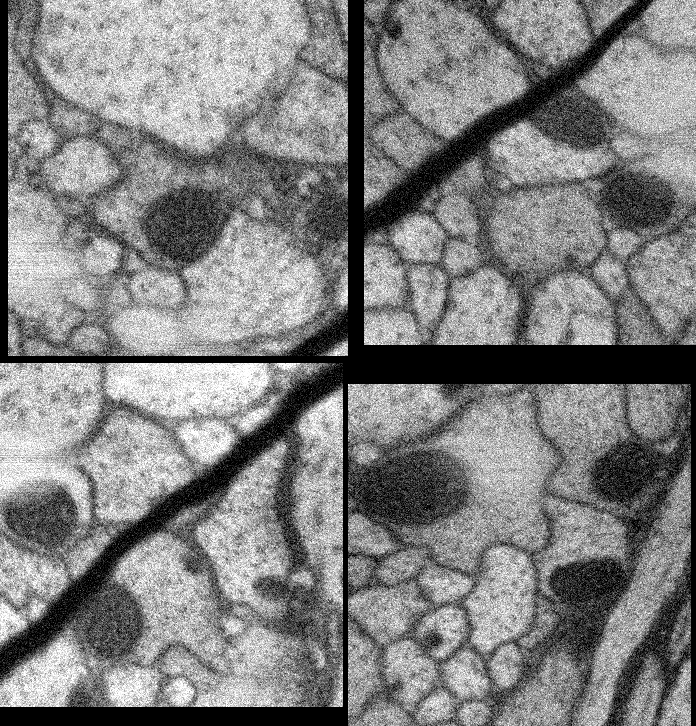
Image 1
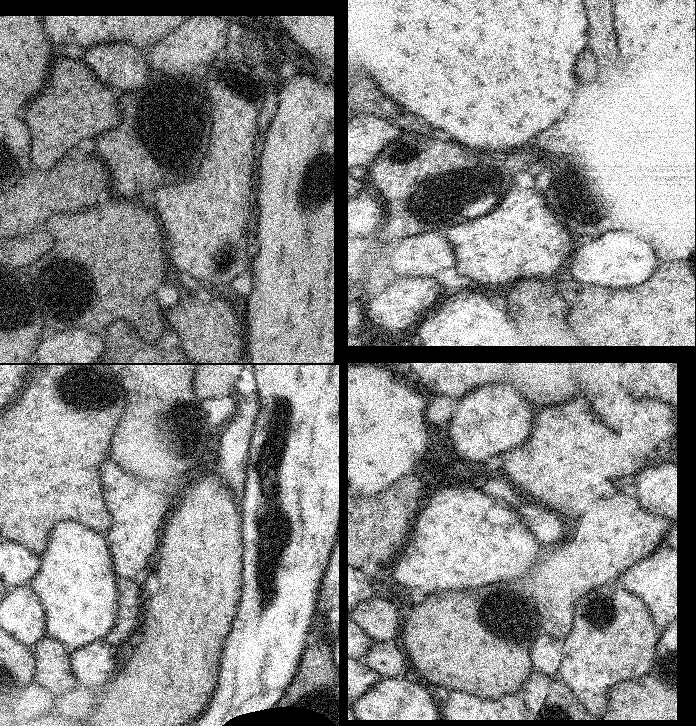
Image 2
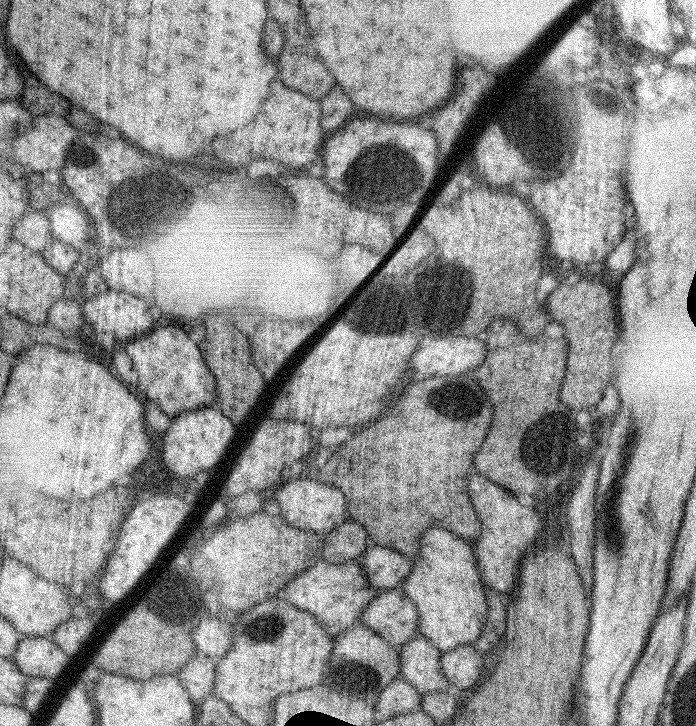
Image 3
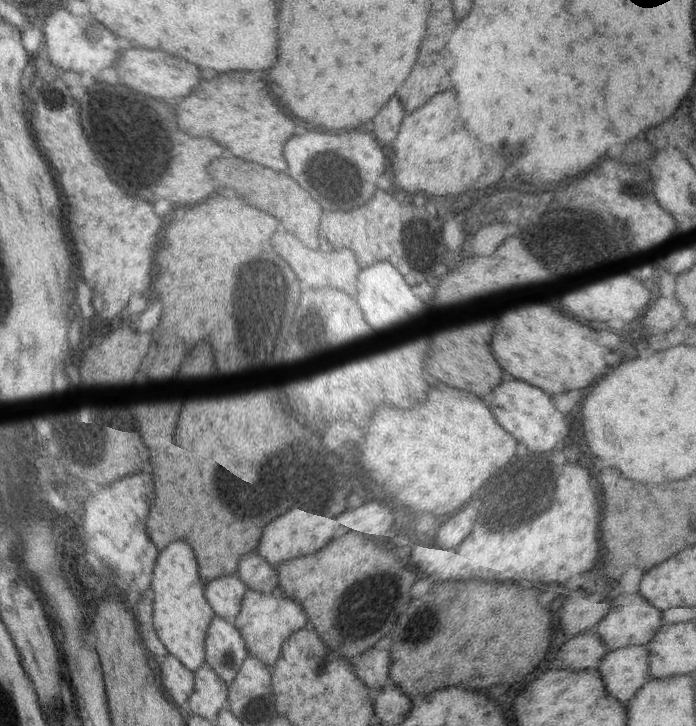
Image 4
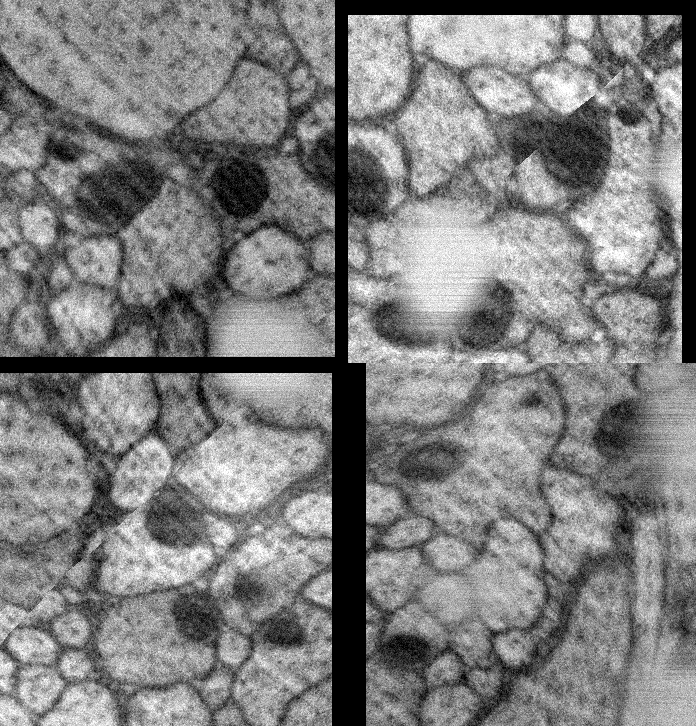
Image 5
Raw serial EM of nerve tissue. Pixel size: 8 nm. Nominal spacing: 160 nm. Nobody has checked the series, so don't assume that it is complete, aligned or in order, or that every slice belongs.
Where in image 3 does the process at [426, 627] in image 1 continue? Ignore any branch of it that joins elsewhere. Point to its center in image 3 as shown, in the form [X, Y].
[393, 616]

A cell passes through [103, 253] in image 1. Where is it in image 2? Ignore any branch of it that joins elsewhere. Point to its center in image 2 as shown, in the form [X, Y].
[362, 218]

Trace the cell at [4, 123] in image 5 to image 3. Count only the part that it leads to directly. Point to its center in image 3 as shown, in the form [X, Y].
[6, 120]

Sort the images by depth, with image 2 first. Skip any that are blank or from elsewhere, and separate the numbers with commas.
2, 3, 5, 4, 1

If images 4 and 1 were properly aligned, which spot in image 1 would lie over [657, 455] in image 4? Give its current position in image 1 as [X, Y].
[446, 108]

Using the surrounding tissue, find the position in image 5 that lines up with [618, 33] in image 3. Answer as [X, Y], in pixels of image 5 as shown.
[604, 72]

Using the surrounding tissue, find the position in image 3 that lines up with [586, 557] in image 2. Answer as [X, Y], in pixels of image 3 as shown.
[223, 570]

